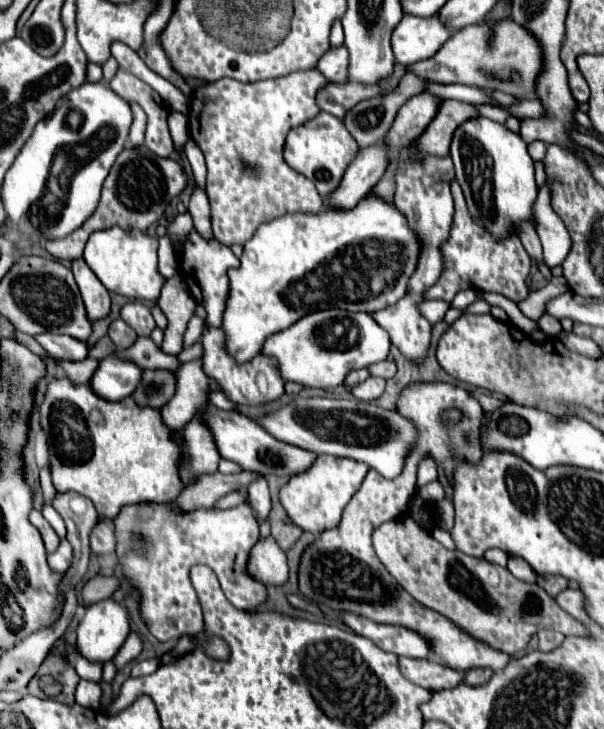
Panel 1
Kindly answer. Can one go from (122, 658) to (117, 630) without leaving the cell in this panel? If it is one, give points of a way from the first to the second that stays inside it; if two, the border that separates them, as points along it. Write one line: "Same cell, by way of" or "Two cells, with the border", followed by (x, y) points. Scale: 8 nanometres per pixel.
Two cells, with the border (112, 661), (112, 659), (115, 657), (115, 654), (121, 649), (123, 642), (125, 642), (125, 640), (127, 639), (129, 632), (133, 628)

